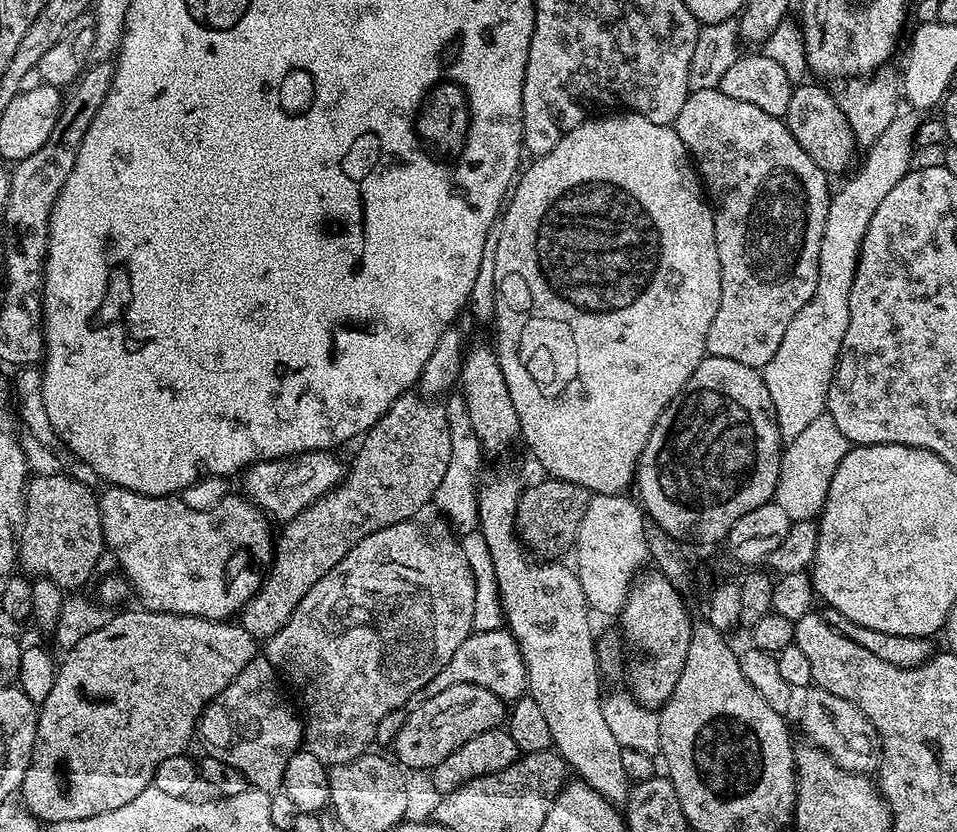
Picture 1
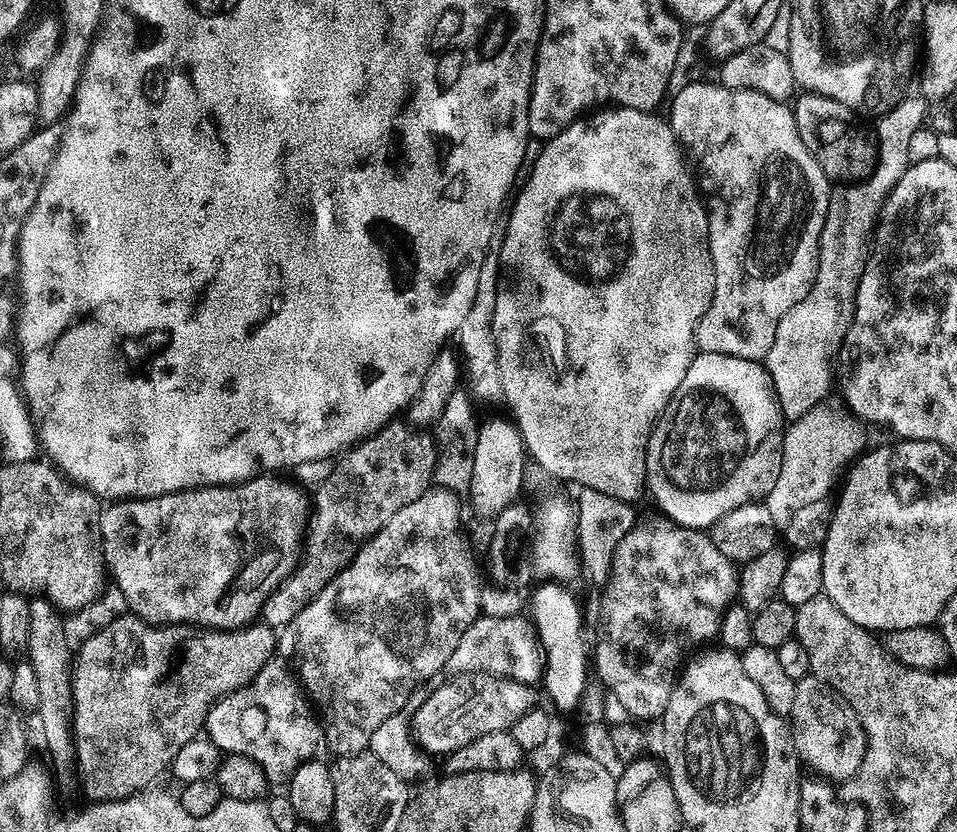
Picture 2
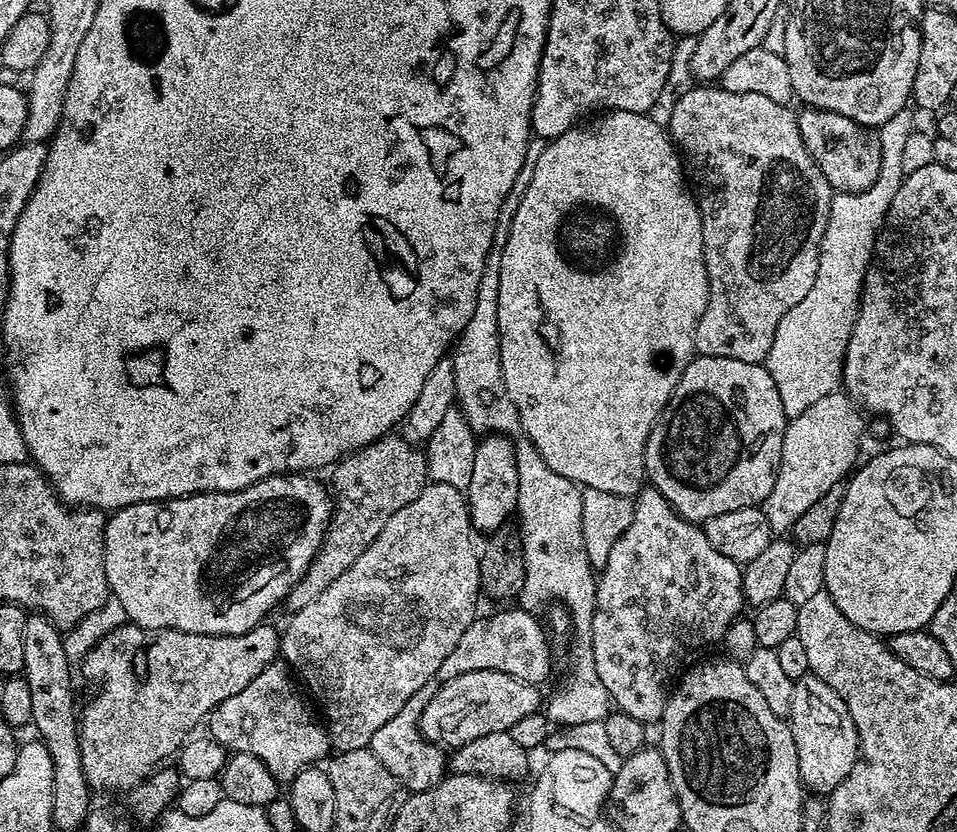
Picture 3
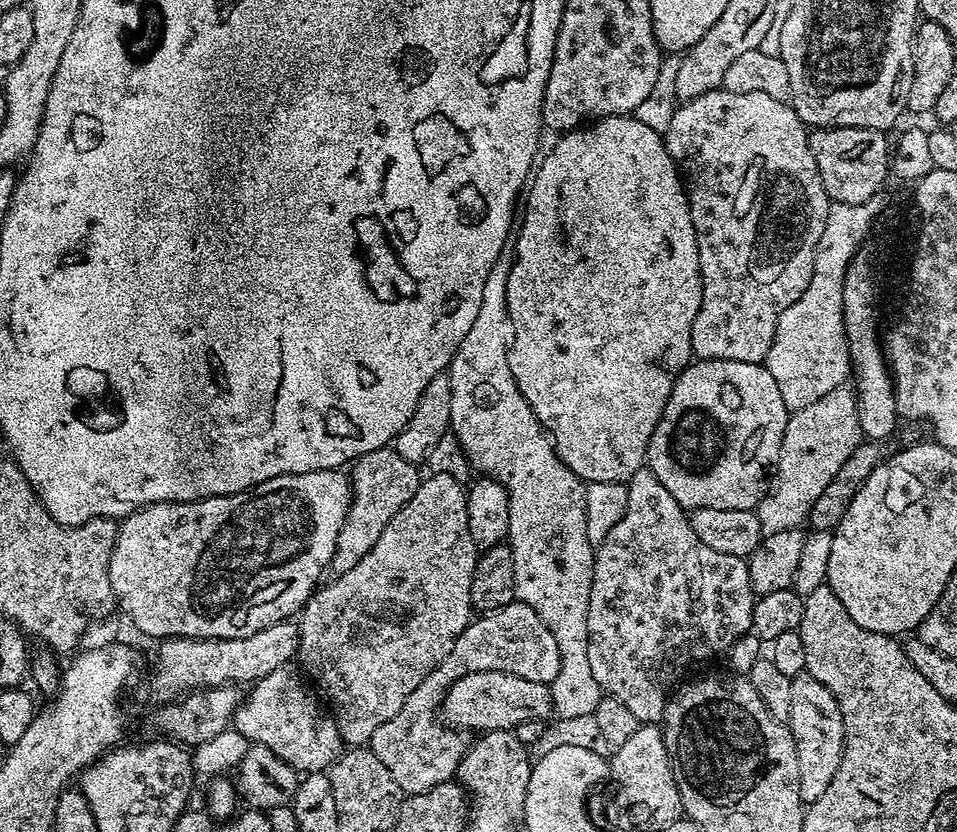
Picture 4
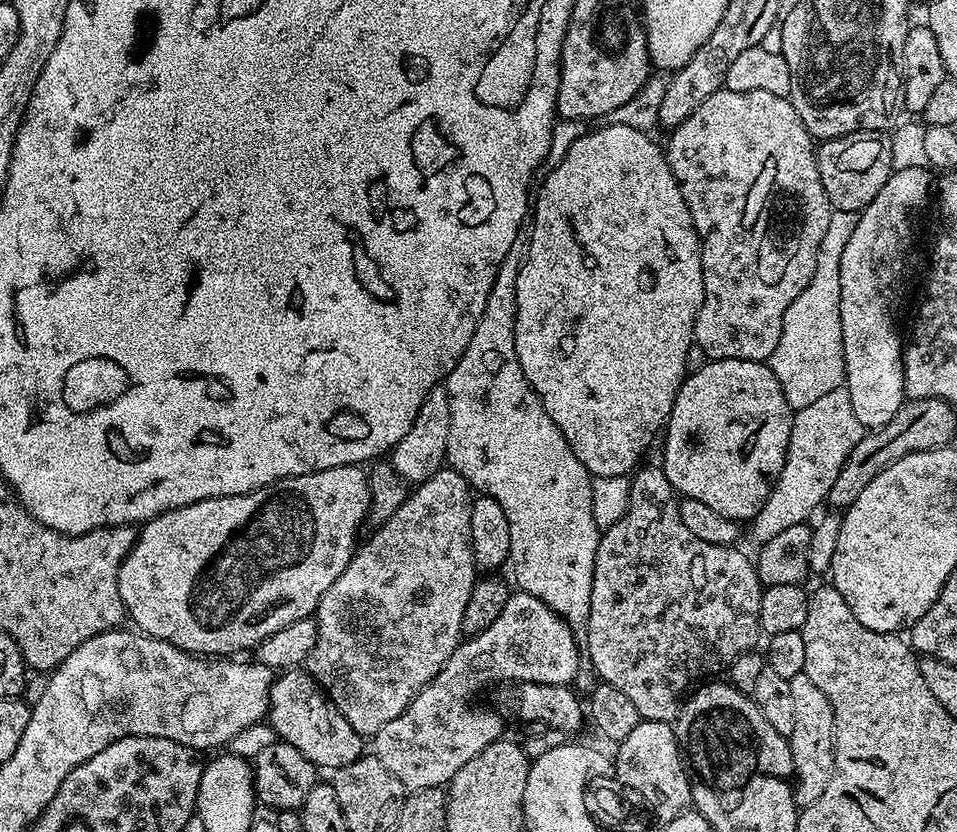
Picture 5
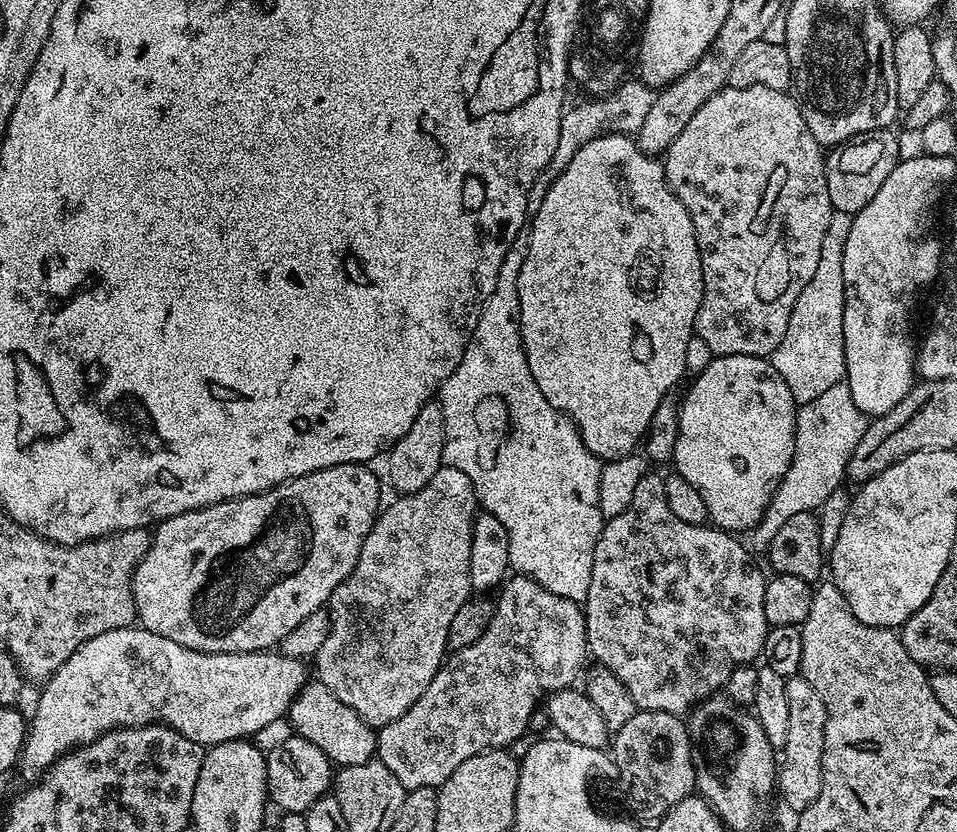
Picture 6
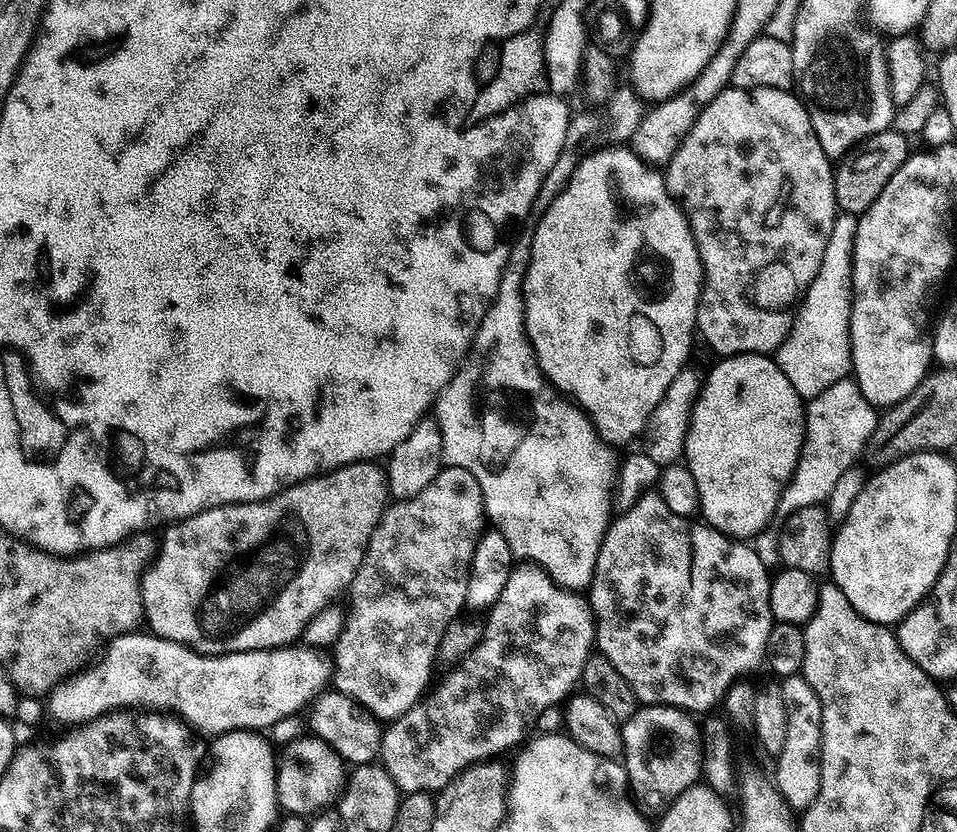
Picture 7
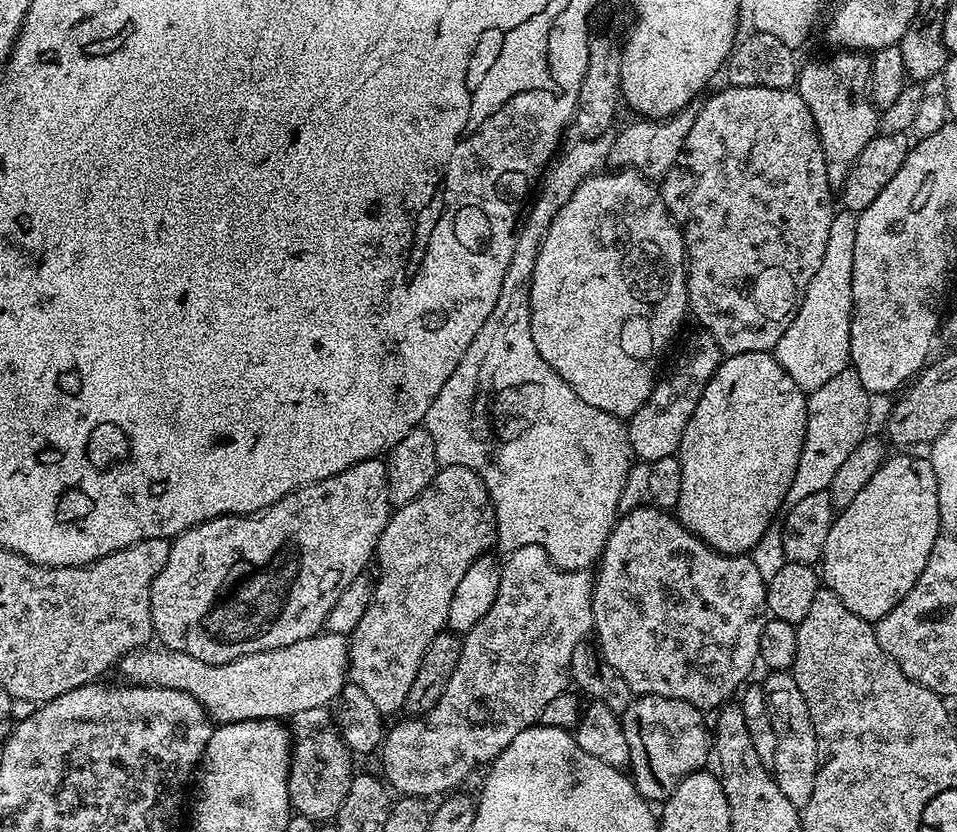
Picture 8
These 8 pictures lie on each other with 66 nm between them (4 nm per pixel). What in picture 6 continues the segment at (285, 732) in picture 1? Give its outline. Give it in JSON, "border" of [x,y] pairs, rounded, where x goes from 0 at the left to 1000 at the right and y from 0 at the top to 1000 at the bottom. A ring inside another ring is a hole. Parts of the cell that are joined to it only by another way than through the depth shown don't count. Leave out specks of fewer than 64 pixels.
{"border":[[[323,820],[318,823],[302,849],[299,864],[308,883],[331,894],[348,919],[355,923],[374,921],[394,907],[394,876],[383,870],[370,853],[366,853],[362,844],[349,839],[349,834],[345,834],[345,829],[341,829],[341,825],[333,820]]]}

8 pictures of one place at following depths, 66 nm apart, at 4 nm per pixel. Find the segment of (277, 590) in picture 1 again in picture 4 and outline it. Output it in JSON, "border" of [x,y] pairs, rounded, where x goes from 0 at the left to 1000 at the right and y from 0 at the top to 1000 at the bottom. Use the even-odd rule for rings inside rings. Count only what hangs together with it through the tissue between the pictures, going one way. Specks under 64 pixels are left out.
{"border":[[[413,537],[387,541],[387,546],[375,548],[366,563],[366,581],[368,584],[368,607],[364,609],[362,627],[353,642],[353,656],[349,661],[349,671],[345,679],[348,694],[362,690],[387,666],[391,651],[399,647],[399,637],[433,599],[441,576],[439,563],[434,556],[425,554]]]}

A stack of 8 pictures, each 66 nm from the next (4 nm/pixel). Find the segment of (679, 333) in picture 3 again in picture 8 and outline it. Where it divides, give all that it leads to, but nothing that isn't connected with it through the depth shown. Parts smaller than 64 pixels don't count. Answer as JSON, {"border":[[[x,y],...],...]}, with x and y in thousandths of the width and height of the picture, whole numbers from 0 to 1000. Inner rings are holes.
{"border":[[[628,204],[621,212],[612,212],[600,228],[596,243],[591,243],[591,248],[583,252],[579,267],[575,267],[575,276],[562,300],[562,315],[558,315],[552,367],[558,416],[562,416],[562,425],[571,430],[573,439],[596,463],[600,474],[604,474],[608,483],[617,483],[617,488],[625,488],[625,493],[633,493],[639,500],[659,502],[679,478],[681,468],[685,465],[688,448],[691,446],[690,436],[693,435],[694,427],[697,425],[698,417],[701,416],[715,380],[720,379],[715,282],[702,264],[702,258],[696,252],[689,225],[664,204]]]}

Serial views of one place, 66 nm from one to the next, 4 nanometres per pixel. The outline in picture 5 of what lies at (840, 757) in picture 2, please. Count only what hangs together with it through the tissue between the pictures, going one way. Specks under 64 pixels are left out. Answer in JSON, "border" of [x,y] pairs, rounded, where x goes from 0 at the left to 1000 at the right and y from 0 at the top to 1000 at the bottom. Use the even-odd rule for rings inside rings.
{"border":[[[840,806],[825,817],[825,831],[830,839],[830,877],[822,887],[828,903],[828,953],[833,972],[839,974],[859,959],[859,950],[863,950],[863,940],[867,940],[871,901],[871,853],[867,853],[863,834],[859,834],[859,829],[855,829],[855,825],[846,820]]]}

